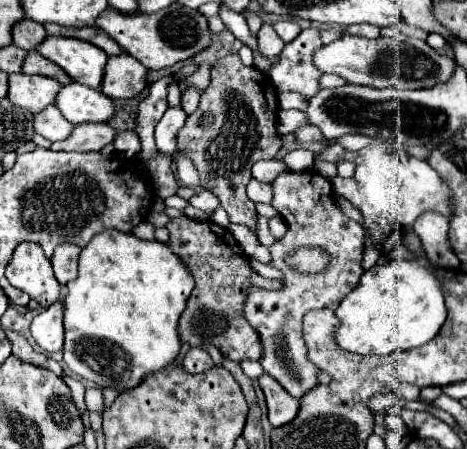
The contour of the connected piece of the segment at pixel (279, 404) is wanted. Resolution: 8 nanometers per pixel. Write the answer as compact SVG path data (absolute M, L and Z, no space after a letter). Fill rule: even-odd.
M268 373L260 377L260 387L266 395L268 419L274 427L282 427L298 415L300 399L290 397L290 393L286 393L286 389L282 389L282 385L278 381L274 381Z

